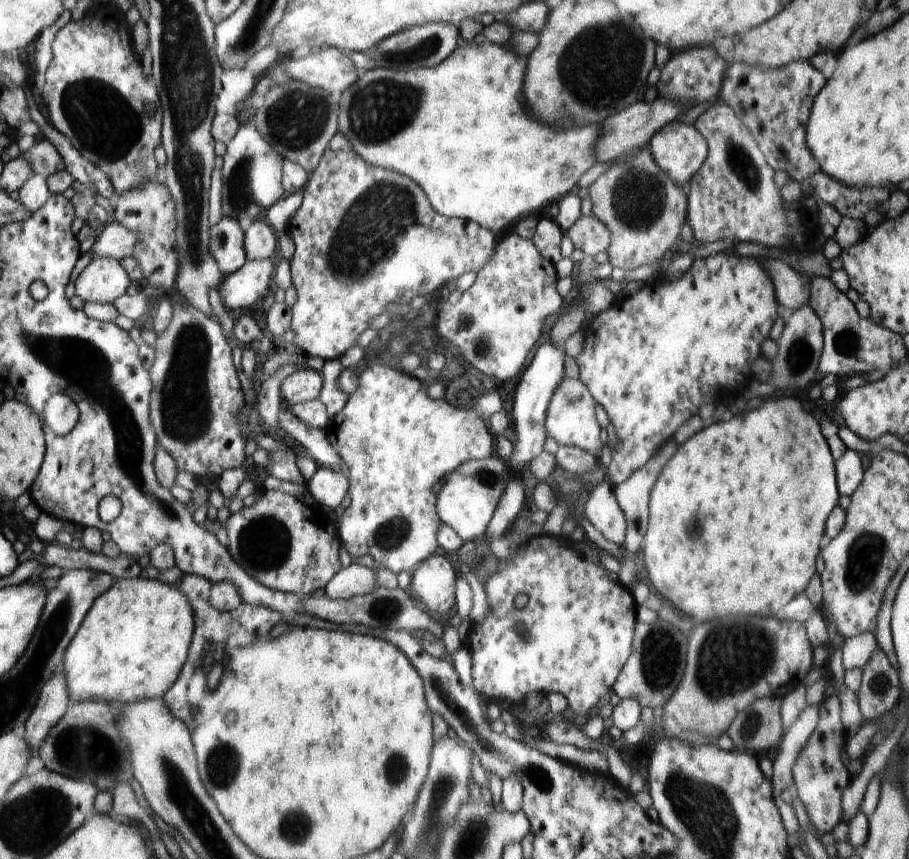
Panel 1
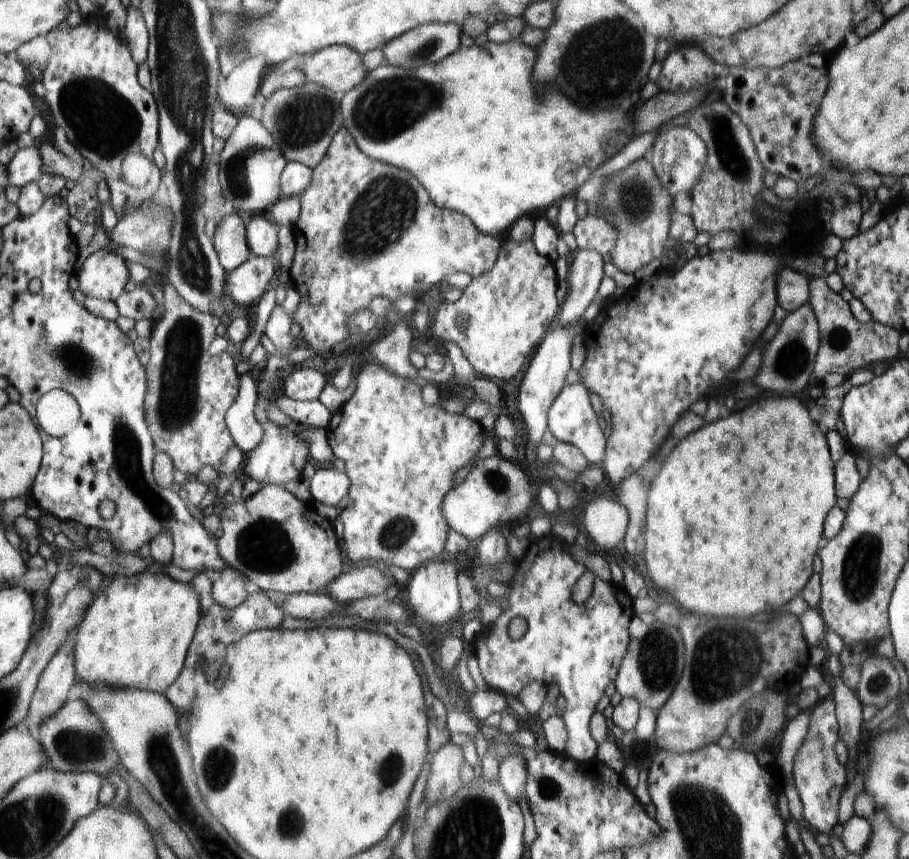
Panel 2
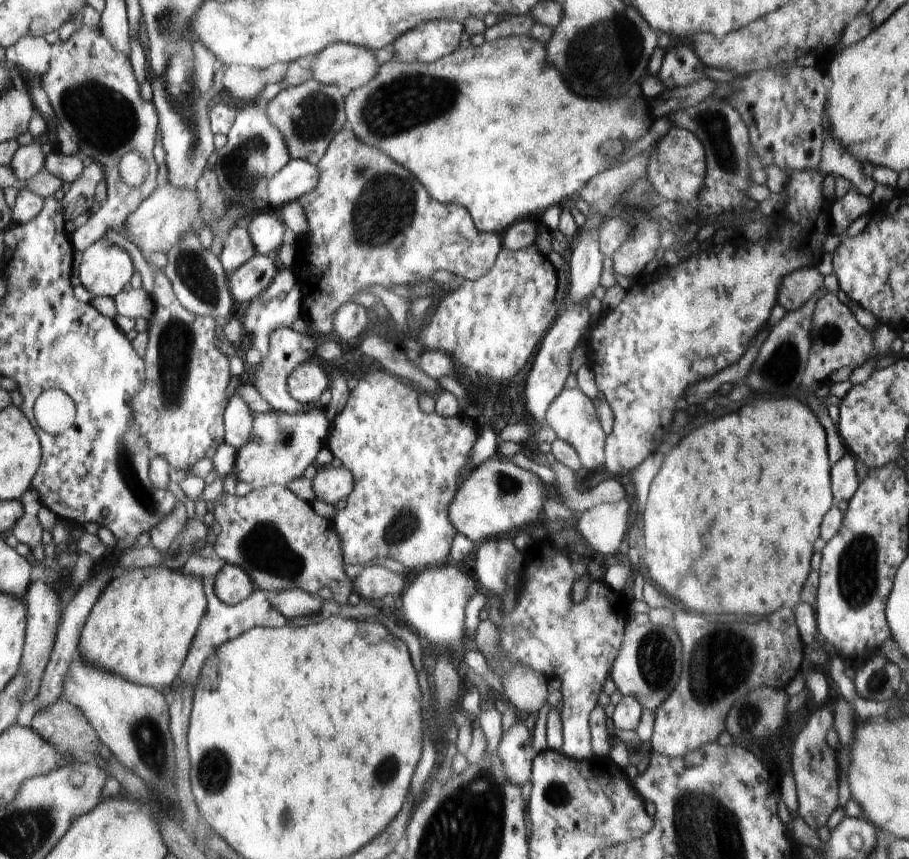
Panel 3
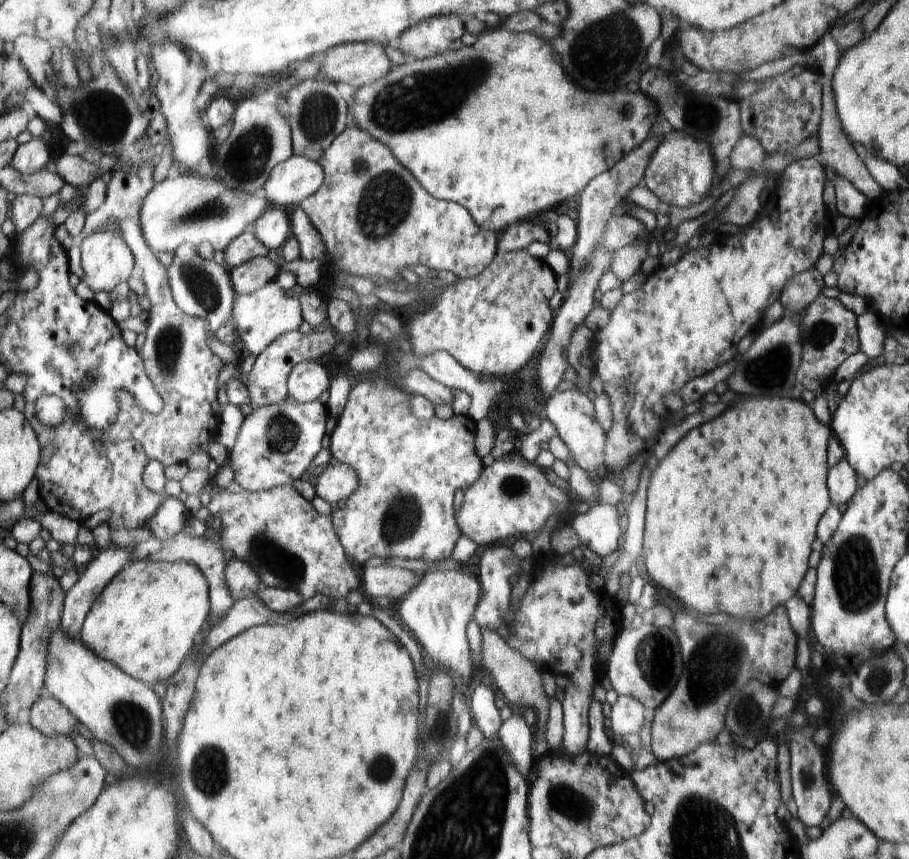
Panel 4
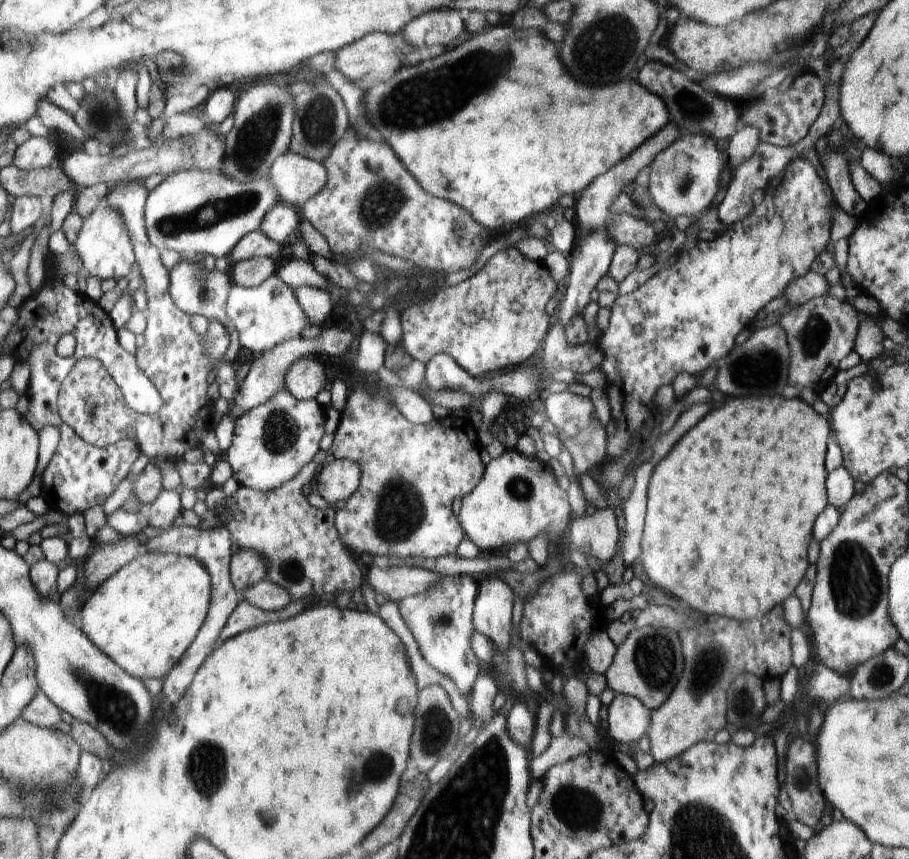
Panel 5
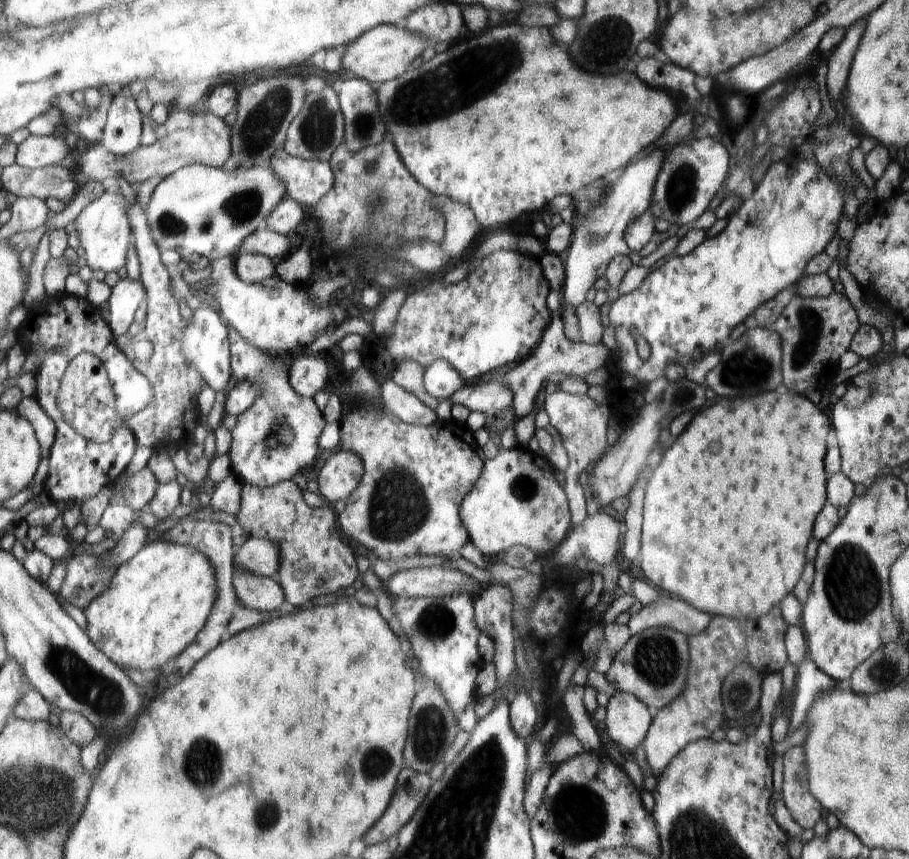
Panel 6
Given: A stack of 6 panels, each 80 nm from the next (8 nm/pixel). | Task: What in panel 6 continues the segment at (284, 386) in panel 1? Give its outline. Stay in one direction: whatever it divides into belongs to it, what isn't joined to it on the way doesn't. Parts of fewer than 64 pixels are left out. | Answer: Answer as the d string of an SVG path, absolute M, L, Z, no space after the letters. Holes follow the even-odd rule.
M298 354L289 366L289 383L302 397L312 397L324 388L328 376L328 366L322 358L308 354Z

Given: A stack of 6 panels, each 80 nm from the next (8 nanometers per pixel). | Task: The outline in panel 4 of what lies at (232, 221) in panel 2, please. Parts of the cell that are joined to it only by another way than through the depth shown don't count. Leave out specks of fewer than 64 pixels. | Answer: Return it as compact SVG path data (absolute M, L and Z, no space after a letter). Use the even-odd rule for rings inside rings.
M248 228L236 240L230 242L230 246L226 246L223 254L226 268L231 270L252 258L267 256L269 252L270 250L256 238L255 230Z

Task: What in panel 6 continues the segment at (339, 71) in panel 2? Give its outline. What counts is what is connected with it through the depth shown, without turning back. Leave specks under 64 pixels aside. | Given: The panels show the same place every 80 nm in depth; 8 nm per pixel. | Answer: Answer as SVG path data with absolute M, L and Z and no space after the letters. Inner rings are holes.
M402 24L378 25L374 29L361 34L352 45L346 45L341 54L341 69L347 74L368 81L373 86L401 77L408 69L408 64L420 56L424 44L430 41L412 31L406 30Z

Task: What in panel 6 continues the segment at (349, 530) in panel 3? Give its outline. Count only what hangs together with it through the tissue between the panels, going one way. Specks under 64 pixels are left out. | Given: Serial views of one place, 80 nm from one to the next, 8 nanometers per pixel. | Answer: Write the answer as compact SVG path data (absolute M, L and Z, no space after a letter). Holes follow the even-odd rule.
M365 405L348 413L346 418L340 422L339 429L341 439L338 441L336 449L349 450L351 453L357 454L362 459L365 467L360 484L352 496L347 498L346 507L342 510L341 515L338 515L343 536L354 546L360 544L360 546L367 548L369 553L375 554L382 560L398 560L403 556L416 556L416 554L422 556L436 554L436 556L448 556L448 558L459 556L460 548L469 541L469 531L466 530L464 523L461 521L461 502L474 489L472 486L476 486L483 473L482 460L470 448L472 434L470 434L471 431L466 430L466 421L461 422L450 417L448 420L437 419L431 425L411 425L400 420L395 414L383 408L382 405Z

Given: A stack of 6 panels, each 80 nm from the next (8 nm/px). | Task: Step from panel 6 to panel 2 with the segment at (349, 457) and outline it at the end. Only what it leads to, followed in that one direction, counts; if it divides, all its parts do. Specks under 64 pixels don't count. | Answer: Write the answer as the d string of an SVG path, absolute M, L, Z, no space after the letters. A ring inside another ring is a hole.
M318 465L311 477L310 492L313 502L321 502L336 507L336 504L349 494L349 475L334 466Z

